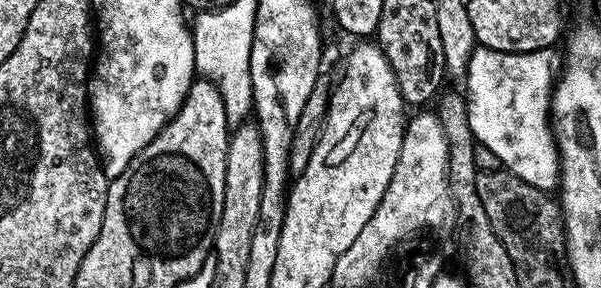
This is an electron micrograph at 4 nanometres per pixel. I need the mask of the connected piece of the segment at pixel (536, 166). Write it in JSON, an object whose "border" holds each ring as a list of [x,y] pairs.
{"border":[[[478,45],[470,55],[467,63],[464,85],[466,91],[466,112],[468,125],[472,129],[475,140],[492,149],[499,164],[511,171],[516,177],[528,181],[536,189],[547,193],[560,181],[560,164],[554,141],[548,110],[552,98],[552,80],[556,71],[550,68],[549,50],[545,51],[497,51]]]}

